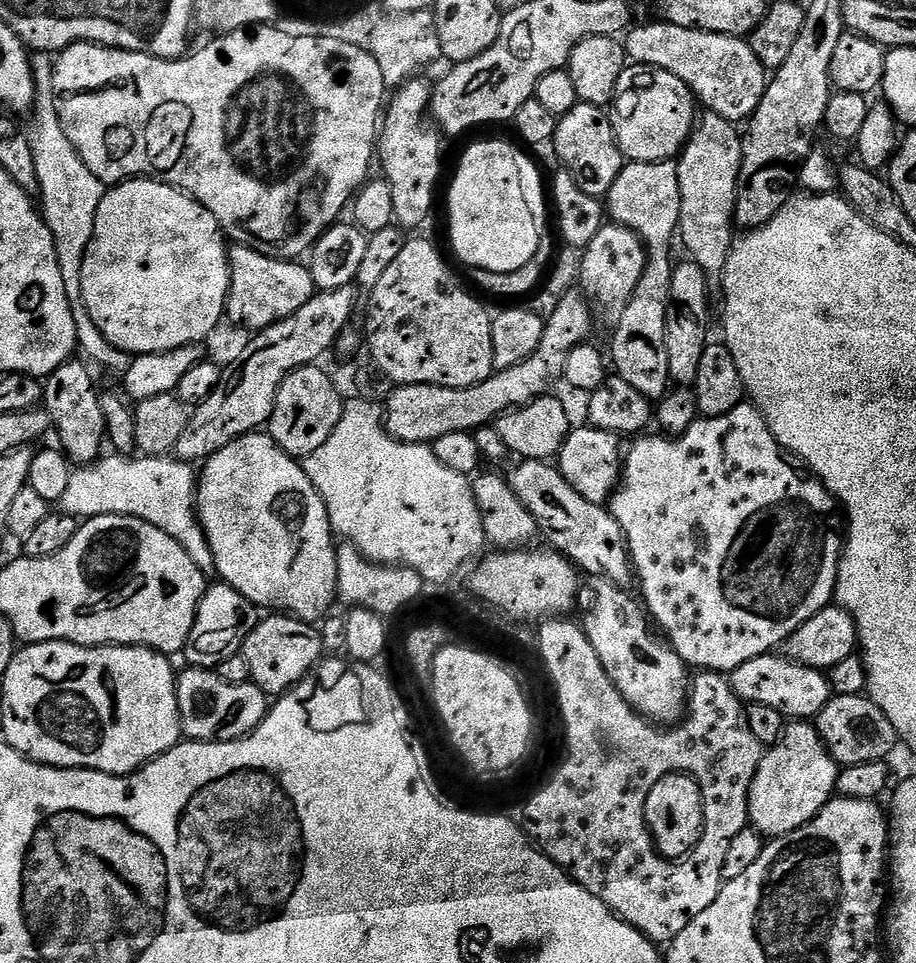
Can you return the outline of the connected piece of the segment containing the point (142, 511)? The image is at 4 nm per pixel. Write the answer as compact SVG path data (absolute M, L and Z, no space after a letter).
M109 455L73 471L66 494L58 501L62 511L77 518L118 514L150 522L150 526L158 526L162 534L170 534L190 554L194 566L202 570L205 578L215 577L214 558L196 510L197 469L175 458L149 456L136 460L127 455Z

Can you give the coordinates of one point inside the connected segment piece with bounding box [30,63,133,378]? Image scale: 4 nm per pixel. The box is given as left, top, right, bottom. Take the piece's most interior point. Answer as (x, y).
(70, 195)

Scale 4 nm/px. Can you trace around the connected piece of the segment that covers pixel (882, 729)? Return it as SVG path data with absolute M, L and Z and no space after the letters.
M833 695L820 713L814 718L814 727L824 749L832 755L837 765L861 764L875 760L887 761L892 747L897 747L896 731L890 726L890 718L878 710L878 706L867 695L838 696Z

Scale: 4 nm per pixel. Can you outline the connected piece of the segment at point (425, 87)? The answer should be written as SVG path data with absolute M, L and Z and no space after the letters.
M422 79L408 80L391 93L378 136L378 164L384 167L383 175L390 190L394 190L394 221L404 230L420 228L427 222L436 200L436 183L440 180L442 136L428 117L433 85Z

